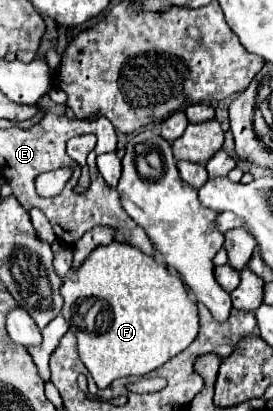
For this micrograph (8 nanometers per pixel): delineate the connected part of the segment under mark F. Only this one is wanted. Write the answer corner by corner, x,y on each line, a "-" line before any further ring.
111,242
107,246
95,248
81,268
73,272
73,278
63,282
61,294
65,298
61,316
75,332
79,340
79,356
91,372
97,388
107,388
117,378
145,376
153,372
185,350
199,332
197,304
189,298
181,278
171,274
165,264
159,264
155,258
129,244

